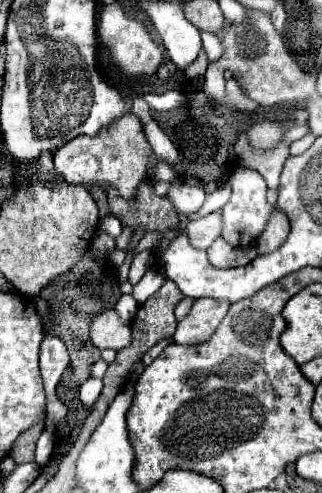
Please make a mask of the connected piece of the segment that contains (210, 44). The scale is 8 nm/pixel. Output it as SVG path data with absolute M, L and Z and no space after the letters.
M201 32L201 38L203 38L203 48L205 48L205 54L207 54L209 62L217 62L219 56L221 56L219 38L215 34L209 34L209 32Z

